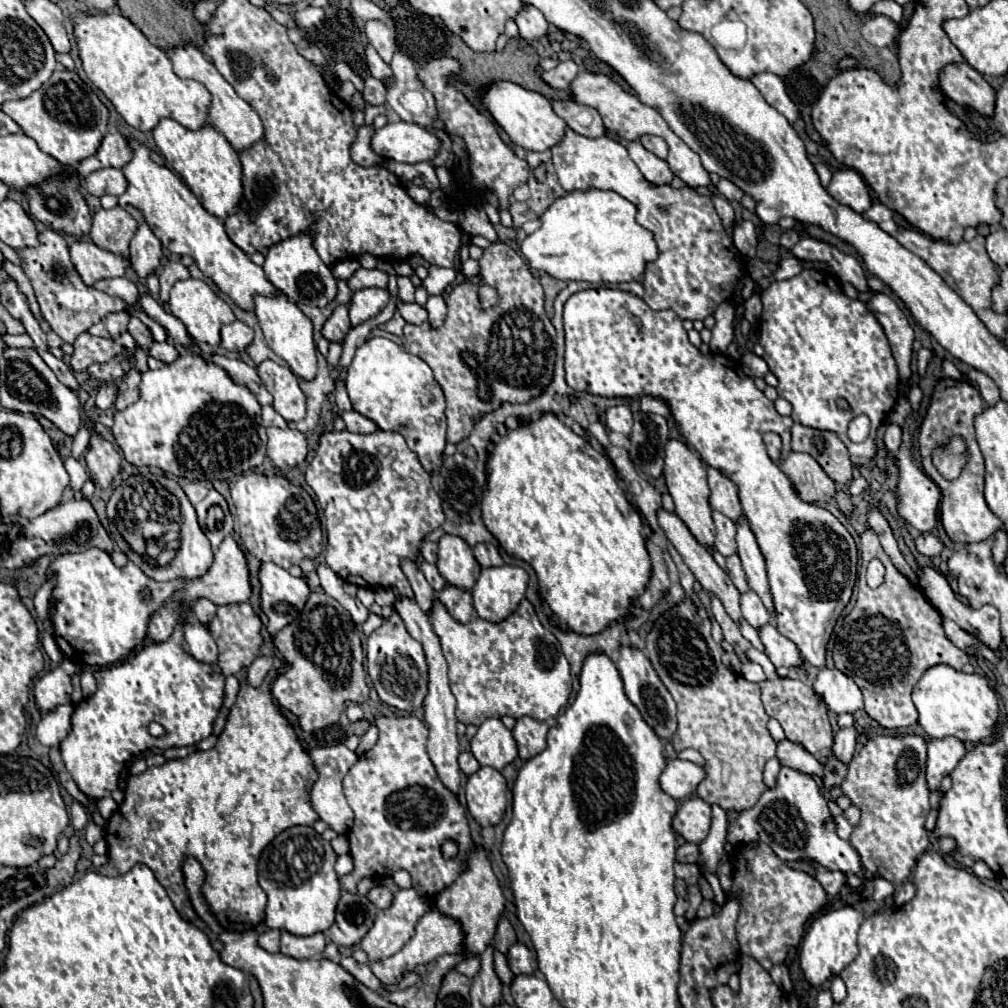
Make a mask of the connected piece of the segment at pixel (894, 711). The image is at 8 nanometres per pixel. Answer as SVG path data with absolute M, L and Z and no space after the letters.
M867 529L861 533L863 567L875 557L885 565L885 581L877 589L871 589L861 571L857 583L857 603L837 631L833 661L835 669L853 679L861 689L865 711L873 721L877 721L883 729L911 727L917 723L917 709L911 701L911 689L919 677L939 663L961 671L961 667L969 661L969 655L945 637L939 611L925 599L923 591L919 591L893 567L879 543L879 537Z

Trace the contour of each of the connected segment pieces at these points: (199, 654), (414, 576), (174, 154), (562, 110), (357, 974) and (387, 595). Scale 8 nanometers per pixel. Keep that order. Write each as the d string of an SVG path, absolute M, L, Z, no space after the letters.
M193 623L183 625L183 639L185 639L187 653L191 653L195 659L215 663L217 645L211 633L203 625L193 625Z
M403 561L403 573L407 575L411 587L413 587L413 593L415 593L415 601L417 605L429 613L431 607L433 607L433 601L435 601L435 591L433 587L427 583L427 579L423 577L423 573L419 571L419 567L413 563L413 561Z
M161 119L153 129L153 137L167 161L167 167L179 173L179 177L187 183L187 187L211 215L227 219L239 211L239 203L243 199L243 169L237 153L219 131L209 125L199 131L189 131L173 119Z
M553 101L553 109L559 117L565 119L565 123L579 135L585 137L603 137L605 125L601 121L601 115L585 105L579 105L575 101Z
M341 957L339 965L343 965L343 969L347 969L357 981L361 981L365 987L373 989L373 991L379 991L381 989L381 981L371 973L369 965L361 965L357 963L353 957Z
M375 589L375 601L377 601L377 605L381 605L381 607L385 607L385 605L393 607L393 603L395 603L395 593L393 593L391 589Z

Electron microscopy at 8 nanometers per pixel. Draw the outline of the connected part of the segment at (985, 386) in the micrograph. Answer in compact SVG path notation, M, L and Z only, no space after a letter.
M969 369L969 371L967 371L967 377L973 379L973 381L977 383L979 393L981 393L981 397L985 399L985 403L987 403L989 407L993 407L993 405L1001 399L1001 395L999 395L999 387L993 383L993 379L989 379L987 375L983 375L981 371L977 371L977 369Z

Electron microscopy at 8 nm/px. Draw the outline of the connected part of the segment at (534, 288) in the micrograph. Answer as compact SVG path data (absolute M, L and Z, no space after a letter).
M505 243L489 245L481 259L481 283L489 283L499 291L499 305L495 309L483 311L477 299L477 285L459 283L455 285L453 293L447 299L447 319L443 327L431 329L429 323L423 325L405 325L405 351L421 357L435 373L435 381L441 385L445 399L447 399L447 441L459 443L469 437L477 419L485 413L499 409L503 403L529 403L531 399L539 397L545 387L553 379L553 365L555 365L555 327L551 325L549 317L543 309L543 289L539 281L531 275L527 261L521 259Z

